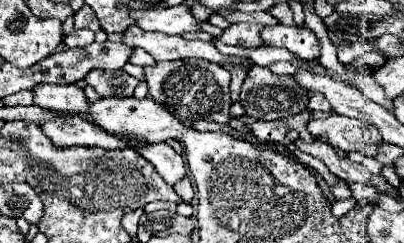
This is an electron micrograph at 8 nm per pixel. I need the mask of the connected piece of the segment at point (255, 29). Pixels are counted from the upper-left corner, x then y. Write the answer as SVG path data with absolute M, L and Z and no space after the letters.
M231 24L227 30L223 30L219 40L231 46L255 48L263 46L263 42L259 42L259 30L261 30L259 24Z

